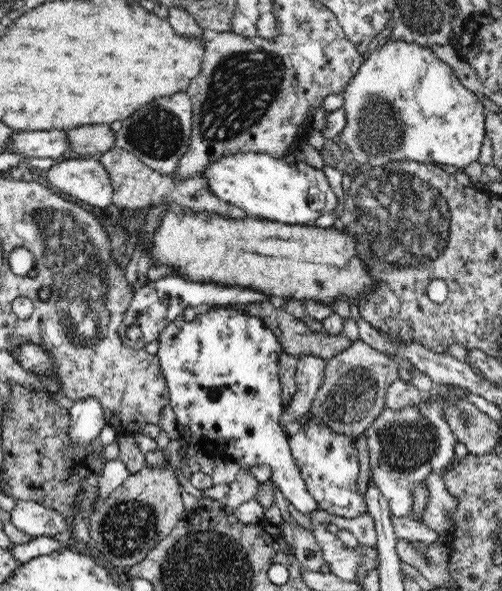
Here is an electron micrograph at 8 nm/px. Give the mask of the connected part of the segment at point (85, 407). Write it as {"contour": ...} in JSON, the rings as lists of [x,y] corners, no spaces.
{"contour":[[[96,399],[75,401],[69,409],[68,437],[74,446],[83,446],[96,440],[106,425],[102,406]]]}

